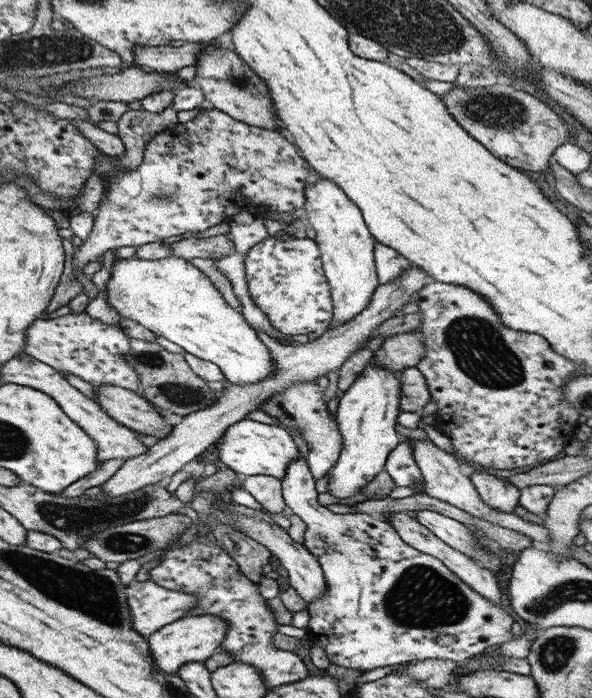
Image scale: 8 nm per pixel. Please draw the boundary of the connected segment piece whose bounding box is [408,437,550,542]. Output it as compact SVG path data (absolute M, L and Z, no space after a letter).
M408 437L408 442L412 446L412 454L414 454L416 464L424 478L425 493L427 495L436 497L438 500L446 501L476 517L524 533L524 535L532 537L532 540L540 540L540 542L550 541L550 532L548 532L548 528L542 522L530 522L530 520L524 520L524 518L521 518L515 512L506 514L506 512L500 512L500 510L494 510L486 506L482 502L477 489L472 485L467 470L458 463L454 455L434 445L430 439L417 440Z

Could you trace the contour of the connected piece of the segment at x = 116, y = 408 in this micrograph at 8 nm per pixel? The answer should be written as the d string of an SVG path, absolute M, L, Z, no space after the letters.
M94 387L99 406L118 423L124 424L141 435L166 438L172 432L173 425L168 424L159 409L152 405L146 398L138 396L126 388Z

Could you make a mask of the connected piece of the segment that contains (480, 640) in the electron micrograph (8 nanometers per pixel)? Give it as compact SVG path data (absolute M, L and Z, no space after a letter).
M305 457L296 458L296 460L290 462L286 477L281 481L281 486L282 496L286 504L291 508L292 512L300 516L306 523L307 527L304 533L303 545L316 559L318 559L323 570L325 591L322 593L322 597L318 597L318 599L314 599L314 601L307 603L306 609L310 615L309 628L312 637L322 644L320 648L324 650L326 656L328 656L328 659L334 666L344 666L344 668L352 668L352 670L365 673L382 666L394 666L394 664L411 663L415 660L424 660L428 658L446 658L462 664L468 657L484 653L488 646L502 646L502 644L506 643L506 641L510 641L510 639L514 637L512 626L513 623L516 622L516 618L509 616L509 614L502 609L502 606L496 606L494 602L490 602L490 600L486 600L484 596L480 596L478 592L474 592L466 582L462 582L454 572L445 564L442 564L442 561L438 560L438 557L420 552L418 549L412 548L409 544L406 544L406 542L400 538L396 529L394 529L390 523L382 520L380 516L364 513L336 514L327 507L322 506L318 502L318 492L315 490L315 481L310 473Z

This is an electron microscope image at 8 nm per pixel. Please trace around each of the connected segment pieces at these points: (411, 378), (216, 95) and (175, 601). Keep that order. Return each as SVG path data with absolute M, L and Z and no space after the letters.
M415 368L400 372L400 411L419 414L431 402L431 394L424 376Z
M212 44L210 48L198 54L194 65L197 71L195 77L189 82L190 87L202 91L206 104L222 110L238 122L264 128L264 130L279 130L280 118L276 116L270 88L264 83L262 77L256 75L256 71L250 70L250 65L246 64L236 51Z
M150 579L143 582L134 580L128 584L126 598L128 600L128 608L130 608L132 628L142 638L149 637L159 628L165 627L166 624L182 619L198 601L196 594L182 592L182 590L168 590L168 588L158 586L156 582L152 582Z

